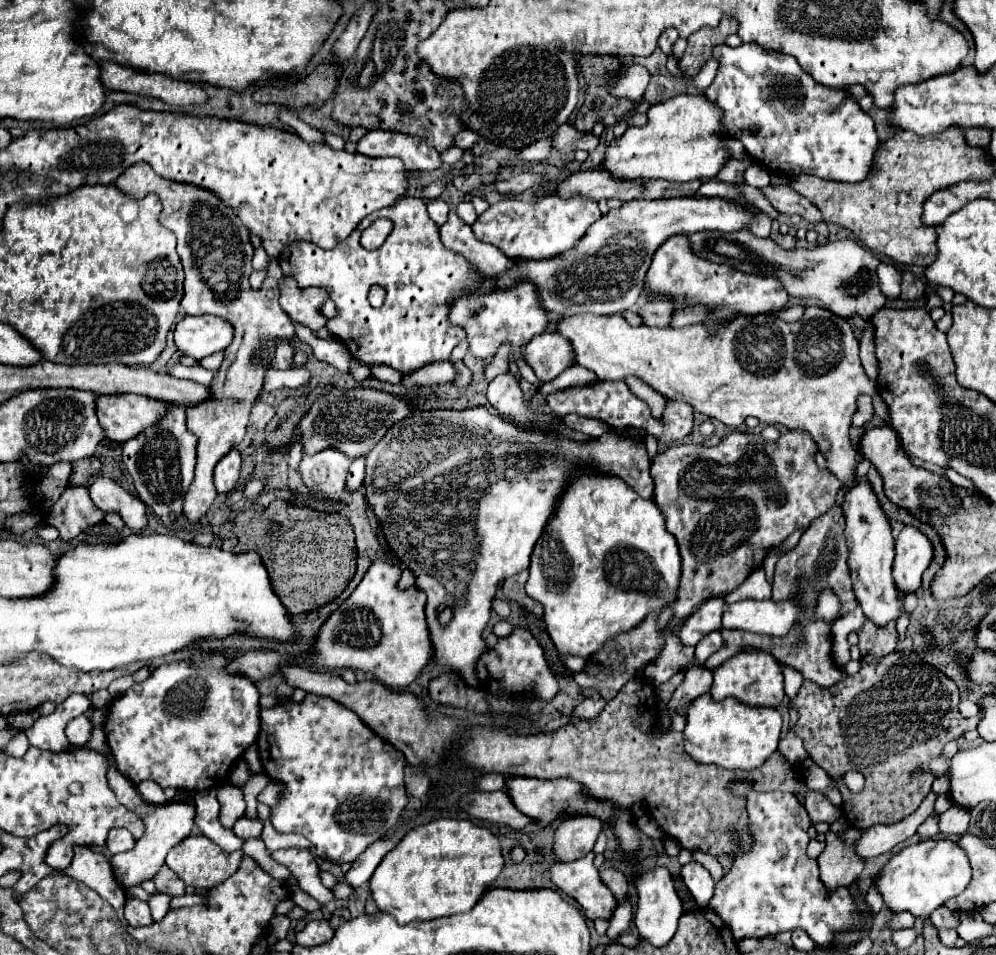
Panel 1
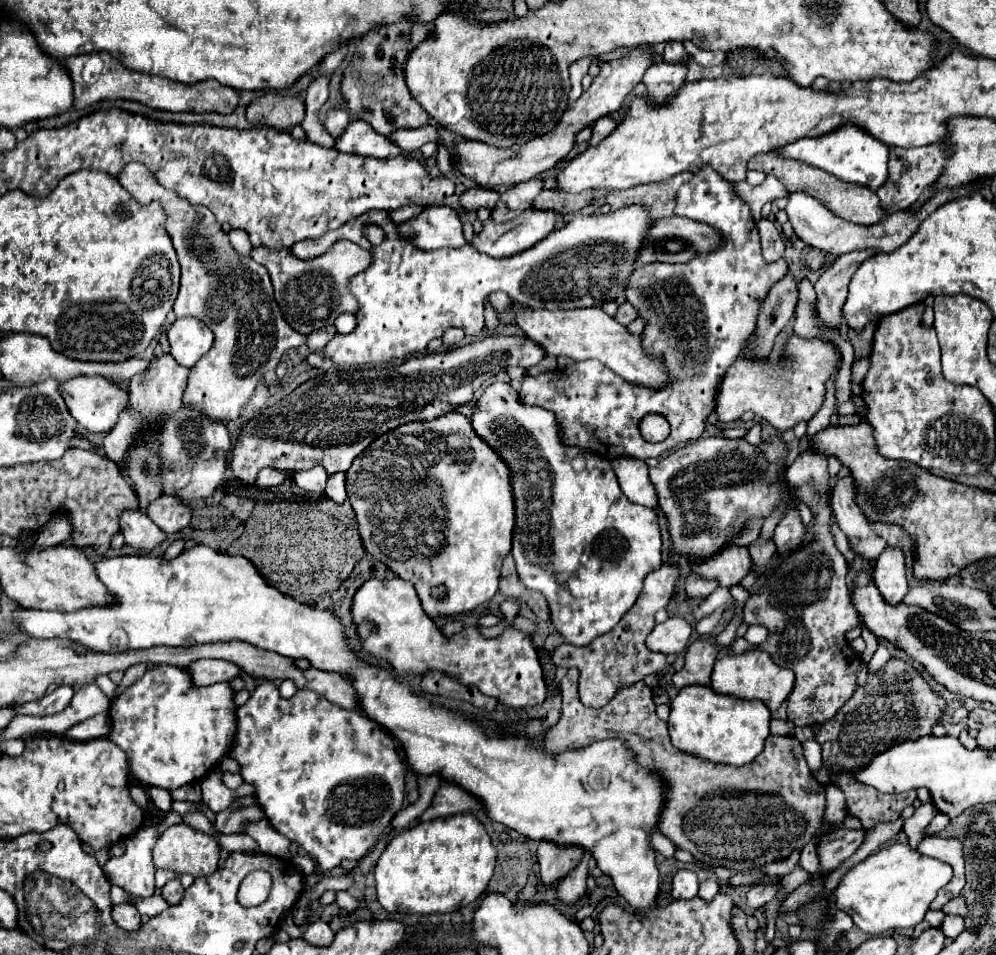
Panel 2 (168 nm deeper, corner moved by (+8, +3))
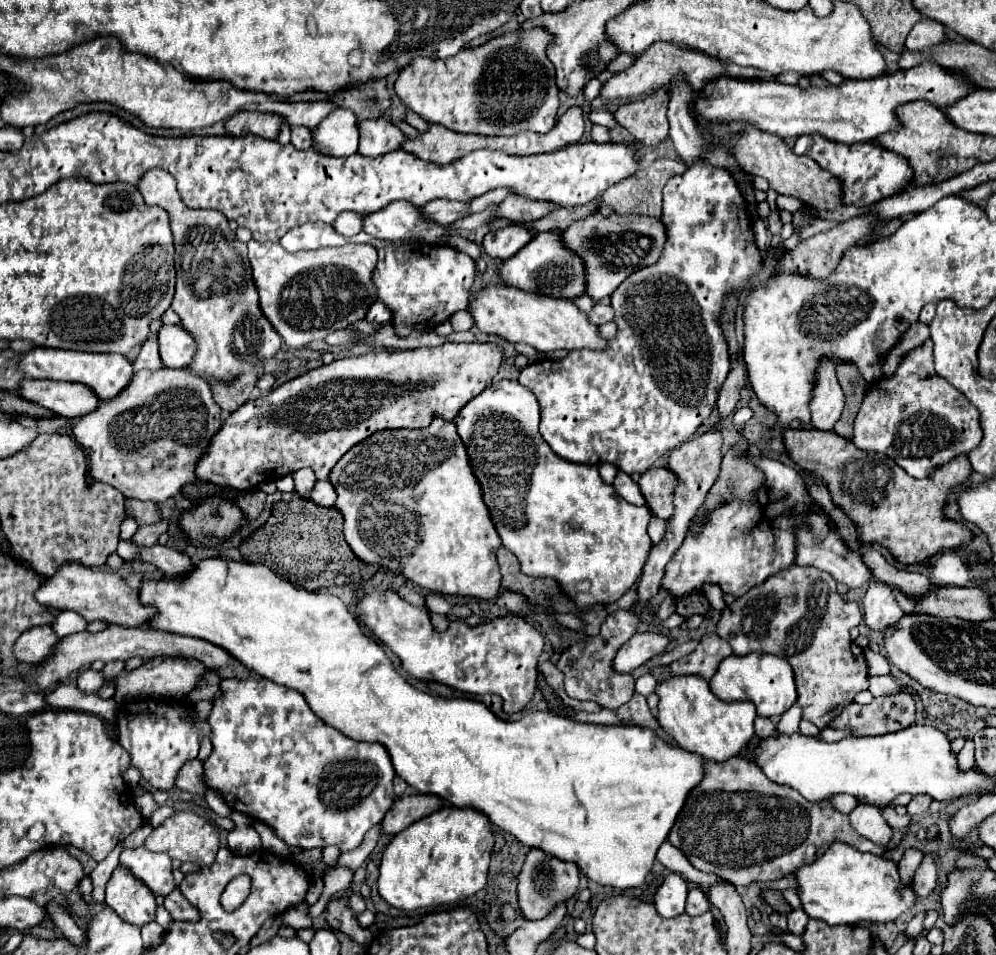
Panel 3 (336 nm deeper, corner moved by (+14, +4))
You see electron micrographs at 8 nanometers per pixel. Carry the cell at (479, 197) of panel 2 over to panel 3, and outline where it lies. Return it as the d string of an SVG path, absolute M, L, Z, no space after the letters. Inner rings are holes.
M432 200L430 204L422 206L422 214L426 216L426 220L434 220L436 224L448 226L458 218L464 218L464 212L468 204L460 204L460 202L452 202L452 200Z

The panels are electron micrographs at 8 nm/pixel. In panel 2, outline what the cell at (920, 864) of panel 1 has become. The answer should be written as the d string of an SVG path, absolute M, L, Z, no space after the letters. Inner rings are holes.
M894 843L854 865L836 889L838 909L852 915L854 923L868 935L882 935L890 929L916 927L922 923L932 899L952 879L952 867L940 859L926 857L910 845Z

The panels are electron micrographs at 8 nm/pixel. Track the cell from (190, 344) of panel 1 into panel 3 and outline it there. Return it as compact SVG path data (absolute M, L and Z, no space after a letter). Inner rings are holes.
M164 324L158 332L160 358L168 368L190 366L196 352L196 340L178 324Z

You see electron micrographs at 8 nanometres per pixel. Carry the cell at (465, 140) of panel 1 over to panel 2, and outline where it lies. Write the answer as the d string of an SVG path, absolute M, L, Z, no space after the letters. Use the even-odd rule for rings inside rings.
M424 125L424 127L418 127L418 129L398 129L390 135L390 139L404 151L404 153L410 153L410 151L418 151L424 143L428 141L440 141L440 135L438 135L438 127L436 125Z

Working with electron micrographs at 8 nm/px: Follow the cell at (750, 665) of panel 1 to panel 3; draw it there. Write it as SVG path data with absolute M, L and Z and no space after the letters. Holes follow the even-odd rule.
M750 654L750 656L728 656L722 660L720 668L710 680L710 690L726 702L748 700L756 704L756 712L760 716L782 716L796 702L796 684L794 672L786 660L770 654Z

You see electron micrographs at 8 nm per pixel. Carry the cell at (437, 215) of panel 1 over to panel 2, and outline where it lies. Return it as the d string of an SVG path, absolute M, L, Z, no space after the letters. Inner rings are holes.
M410 205L410 207L404 207L404 209L398 209L398 211L392 211L390 217L396 221L396 223L402 223L402 221L410 221L412 217L416 217L416 213L422 213L426 207L422 205Z

